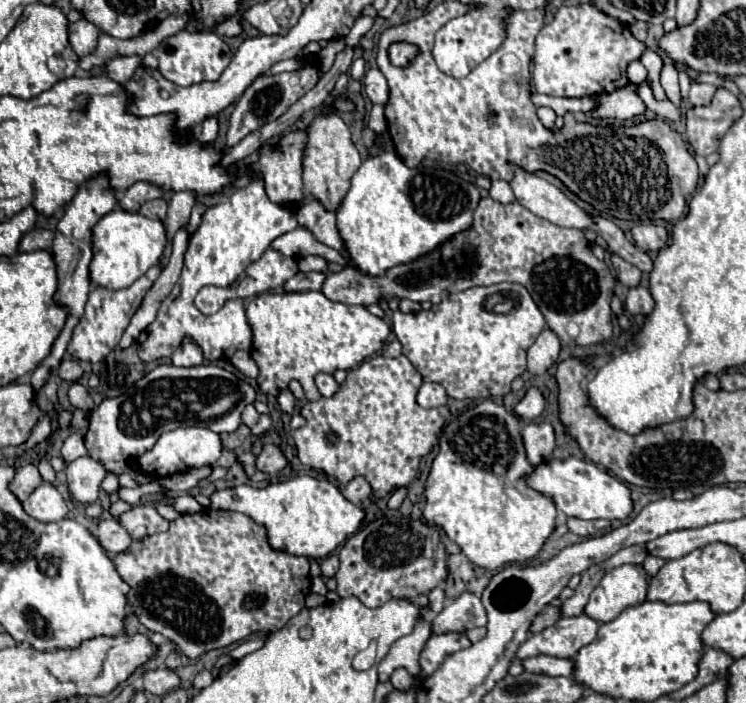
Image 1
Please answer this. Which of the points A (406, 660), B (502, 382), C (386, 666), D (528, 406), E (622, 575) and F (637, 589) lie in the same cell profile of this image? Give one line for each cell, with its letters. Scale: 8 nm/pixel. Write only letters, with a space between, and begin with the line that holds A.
A C
B
D
E F

